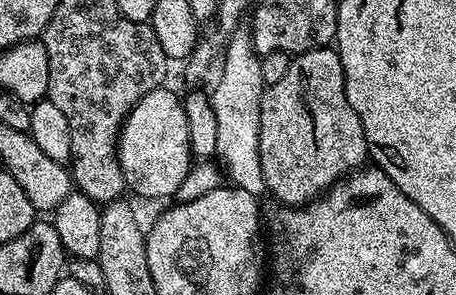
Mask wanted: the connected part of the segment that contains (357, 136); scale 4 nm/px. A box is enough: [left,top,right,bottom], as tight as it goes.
[260,48,368,206]

